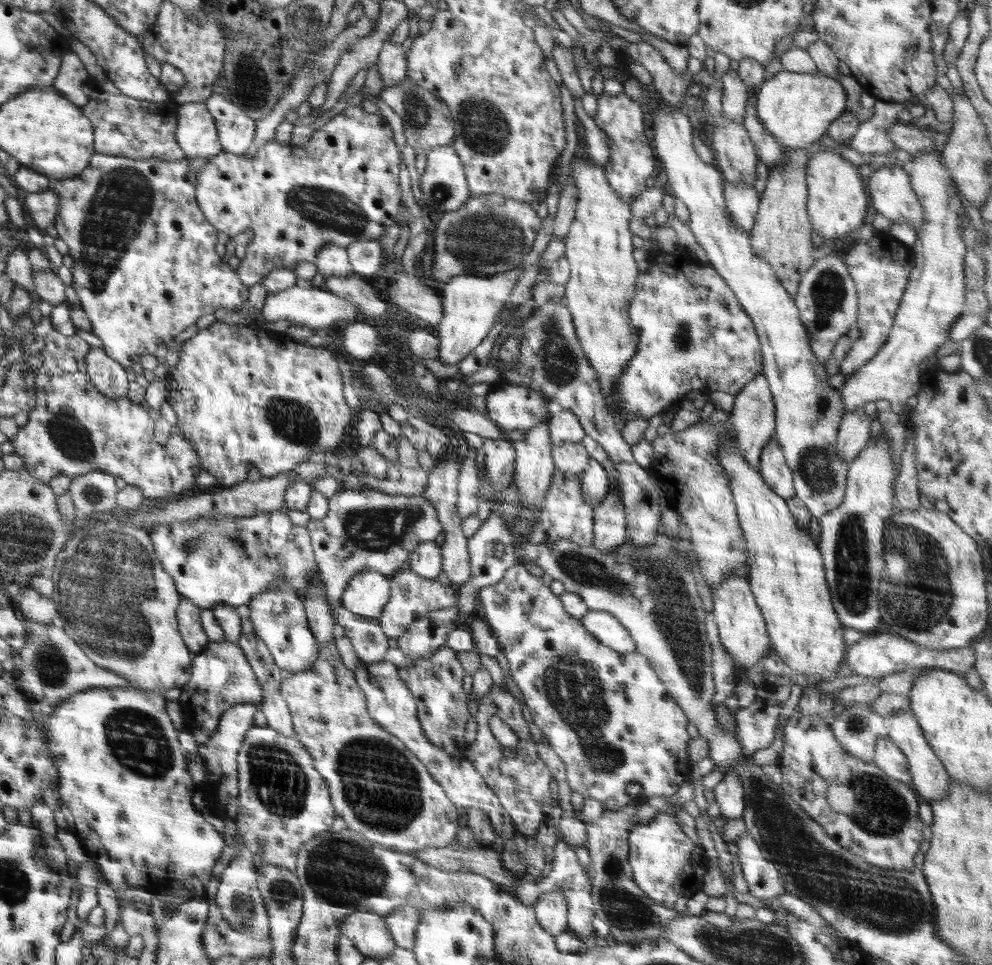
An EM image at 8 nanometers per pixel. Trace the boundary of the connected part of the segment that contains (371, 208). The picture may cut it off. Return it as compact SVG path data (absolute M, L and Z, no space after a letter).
M342 105L339 110L334 112L331 120L328 120L328 122L312 133L304 146L292 146L291 144L283 146L278 141L272 140L262 145L258 149L256 156L236 155L223 150L200 168L198 177L195 180L195 196L205 219L220 232L224 232L224 234L228 234L233 238L241 232L246 232L248 229L254 233L254 238L247 244L244 258L241 258L238 269L235 270L242 284L249 288L262 281L267 273L272 272L274 269L280 267L292 269L303 260L315 263L318 251L327 244L332 243L347 248L354 242L378 240L379 236L384 234L387 228L396 223L398 219L397 216L402 200L400 188L398 187L400 163L401 155L394 141L394 133L382 113L370 114L362 107L356 107L356 105Z

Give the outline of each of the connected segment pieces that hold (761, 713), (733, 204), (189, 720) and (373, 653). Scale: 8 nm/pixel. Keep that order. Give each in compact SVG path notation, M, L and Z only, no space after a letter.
M756 698L750 706L736 711L737 725L733 732L746 755L772 744L780 713L781 706L777 702L762 698Z
M749 182L726 183L723 193L734 224L749 234L760 206L760 197L753 184L749 184Z
M210 641L203 652L194 655L191 663L191 677L181 687L182 693L177 701L185 715L184 729L190 730L196 743L204 744L216 732L223 712L238 704L260 706L263 690L237 643Z
M330 606L330 609L337 629L348 636L359 660L367 663L384 660L390 644L380 626L379 618L360 617L344 607Z

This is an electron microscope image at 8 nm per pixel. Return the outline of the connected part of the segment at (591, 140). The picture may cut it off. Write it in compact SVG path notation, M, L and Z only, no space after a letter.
M574 99L575 114L585 128L586 158L590 163L603 166L609 159L608 134L606 134L594 121L589 117L583 107L582 99Z

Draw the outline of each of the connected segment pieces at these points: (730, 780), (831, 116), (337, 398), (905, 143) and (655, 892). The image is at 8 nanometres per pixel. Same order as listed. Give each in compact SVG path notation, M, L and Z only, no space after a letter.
M732 769L713 789L715 804L720 807L720 813L727 819L743 817L746 804L744 803L744 790L742 788L744 786L740 783L738 772L736 769Z
M781 70L770 80L765 80L759 89L756 112L760 122L782 147L808 150L832 122L846 112L846 101L846 91L834 78L819 71L800 74Z
M220 321L214 322L210 327L199 330L196 336L186 340L179 346L180 360L168 374L167 402L177 414L178 429L182 430L182 435L194 443L197 450L201 468L218 478L221 487L231 487L248 478L250 470L258 470L264 478L270 478L280 473L291 471L297 464L307 461L313 453L320 451L332 451L339 444L344 436L345 430L350 426L350 406L346 403L342 393L342 374L336 361L337 354L325 347L314 347L308 343L302 344L282 344L283 334L275 334L262 327L225 324Z
M899 123L891 124L887 128L887 135L896 149L906 150L911 155L931 150L941 151L949 139L946 133L927 131L926 128Z
M658 814L650 822L635 824L628 834L632 880L651 900L666 908L674 908L680 896L688 897L702 890L703 875L709 864L704 850L684 834L677 821L668 814Z

